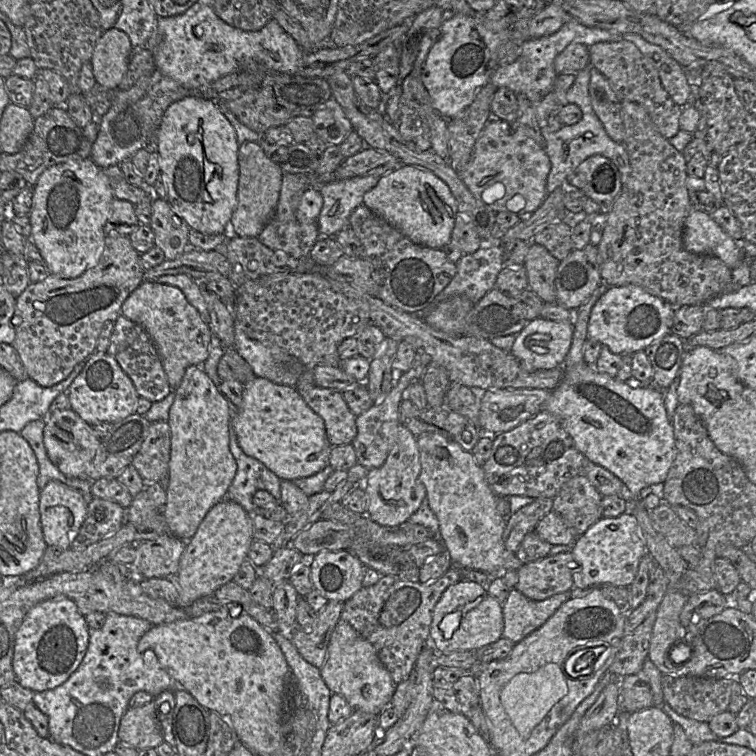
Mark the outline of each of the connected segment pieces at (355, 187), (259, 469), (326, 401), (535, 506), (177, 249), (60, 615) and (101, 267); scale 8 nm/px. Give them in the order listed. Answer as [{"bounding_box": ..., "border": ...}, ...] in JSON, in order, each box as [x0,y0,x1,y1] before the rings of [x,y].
[{"bounding_box":[316,175,379,237],"border":[[[374,175],[356,176],[321,185],[319,190],[323,197],[323,205],[316,220],[320,237],[335,237],[339,231],[349,227],[351,213],[363,203],[363,195],[377,184],[379,178]]]},{"bounding_box":[223,398,281,515],"border":[[[228,398],[227,401],[230,413],[229,448],[237,463],[237,471],[223,500],[236,502],[247,513],[255,515],[256,509],[259,509],[259,507],[256,507],[253,503],[254,494],[258,490],[265,490],[273,495],[277,502],[280,502],[281,480],[263,463],[247,456],[240,448],[232,423],[233,417],[237,413],[237,408]]]},{"bounding_box":[296,383,357,446],"border":[[[299,383],[296,390],[307,405],[323,419],[331,446],[352,444],[357,435],[357,416],[351,412],[341,392],[315,384]]]},{"bounding_box":[503,498,553,553],"border":[[[537,498],[507,517],[503,533],[505,548],[516,553],[524,537],[534,531],[538,522],[553,510],[552,498]]]},{"bounding_box":[149,196,191,260],"border":[[[154,196],[149,226],[154,232],[154,246],[162,250],[166,260],[178,258],[189,245],[191,228],[184,219],[180,227],[175,228],[174,214],[166,199]]]},{"bounding_box":[12,597,89,692],"border":[[[67,597],[37,603],[26,614],[15,636],[12,668],[17,683],[33,692],[63,684],[80,665],[89,642],[89,626],[75,602]]]},{"bounding_box":[12,232,144,388],"border":[[[109,232],[105,236],[104,249],[96,266],[74,279],[63,279],[48,274],[43,280],[30,283],[16,298],[12,324],[16,350],[29,379],[43,388],[49,388],[65,380],[74,367],[87,361],[96,351],[97,340],[106,322],[115,322],[121,315],[121,307],[128,296],[143,282],[144,270],[140,254],[132,246],[129,236]]]}]

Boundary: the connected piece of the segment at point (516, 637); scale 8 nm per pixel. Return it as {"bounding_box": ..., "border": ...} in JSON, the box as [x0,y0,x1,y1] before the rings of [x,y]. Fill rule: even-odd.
{"bounding_box":[502,588,570,644],"border":[[[516,588],[511,589],[502,605],[503,637],[515,644],[520,642],[541,627],[570,598],[570,591],[566,591],[535,601],[525,597]]]}

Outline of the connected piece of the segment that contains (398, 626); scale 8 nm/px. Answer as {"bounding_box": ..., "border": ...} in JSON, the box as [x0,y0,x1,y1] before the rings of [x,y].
{"bounding_box":[340,566,462,685],"border":[[[451,566],[442,577],[427,584],[419,581],[400,580],[393,576],[384,575],[380,577],[375,585],[362,587],[349,600],[344,602],[340,619],[349,623],[373,645],[380,661],[389,671],[396,685],[410,677],[419,654],[427,647],[434,607],[450,585],[462,580],[460,569],[460,566]]]}

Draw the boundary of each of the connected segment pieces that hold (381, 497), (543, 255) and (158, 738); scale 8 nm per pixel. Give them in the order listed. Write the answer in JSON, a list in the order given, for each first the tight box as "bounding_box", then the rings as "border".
[{"bounding_box":[363,425,426,526],"border":[[[404,425],[397,430],[397,440],[380,468],[370,469],[363,483],[368,496],[366,516],[381,526],[397,526],[406,521],[420,507],[426,489],[420,480],[420,453],[416,437]]]},{"bounding_box":[524,242,559,303],"border":[[[530,242],[524,266],[528,288],[545,303],[556,302],[555,277],[559,261],[542,245]]]},{"bounding_box":[118,701,163,750],"border":[[[153,701],[126,710],[120,721],[118,739],[136,750],[156,748],[163,742]]]}]

